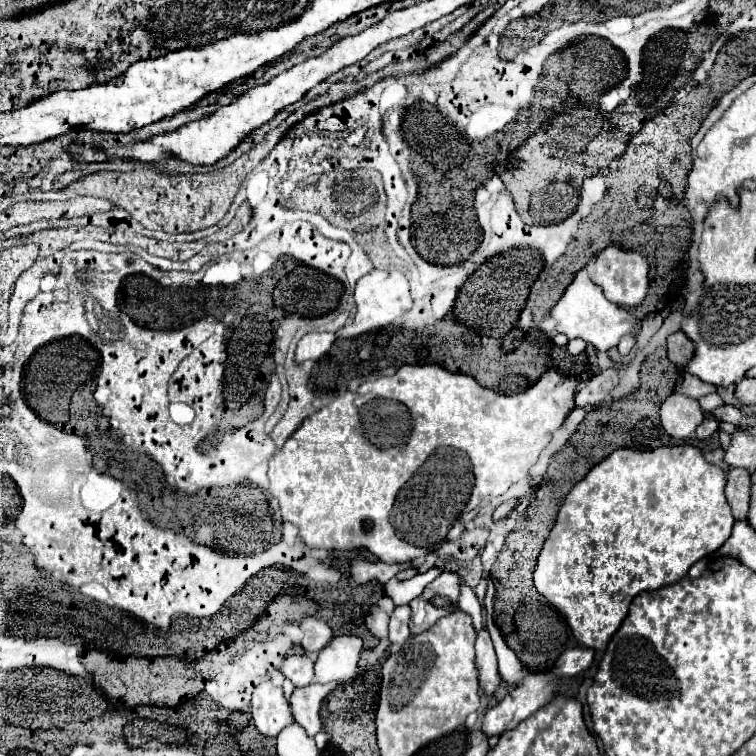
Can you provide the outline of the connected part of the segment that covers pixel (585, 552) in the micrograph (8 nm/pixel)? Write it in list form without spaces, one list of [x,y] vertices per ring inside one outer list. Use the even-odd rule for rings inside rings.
[[[658,447],[646,453],[616,449],[566,495],[556,525],[538,555],[534,569],[536,591],[566,617],[580,645],[604,651],[638,593],[680,581],[698,559],[714,553],[730,537],[734,517],[724,497],[724,485],[724,471],[708,463],[698,447]]]

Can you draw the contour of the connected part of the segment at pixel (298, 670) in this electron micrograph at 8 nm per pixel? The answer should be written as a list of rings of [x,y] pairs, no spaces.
[[[290,655],[282,665],[282,673],[294,687],[306,687],[314,679],[314,663],[306,655]]]

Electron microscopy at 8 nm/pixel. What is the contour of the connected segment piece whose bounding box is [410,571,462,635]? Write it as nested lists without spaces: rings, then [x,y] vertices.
[[[444,571],[432,583],[426,585],[422,595],[418,595],[416,599],[410,601],[412,635],[420,635],[420,633],[428,631],[440,617],[450,615],[458,609],[460,581],[462,581],[462,577],[458,573]]]

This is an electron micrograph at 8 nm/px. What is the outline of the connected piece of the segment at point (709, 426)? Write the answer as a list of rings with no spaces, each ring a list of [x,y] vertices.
[[[706,417],[706,419],[704,419],[700,425],[698,425],[696,435],[698,435],[700,439],[708,439],[708,437],[710,437],[710,435],[712,435],[716,429],[718,429],[718,421],[716,421],[716,419],[712,419],[712,417],[710,417],[710,419]]]

